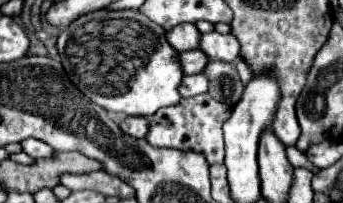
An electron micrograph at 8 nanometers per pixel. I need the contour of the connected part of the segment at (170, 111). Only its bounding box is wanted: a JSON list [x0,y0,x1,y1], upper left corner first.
[147,94,231,164]

